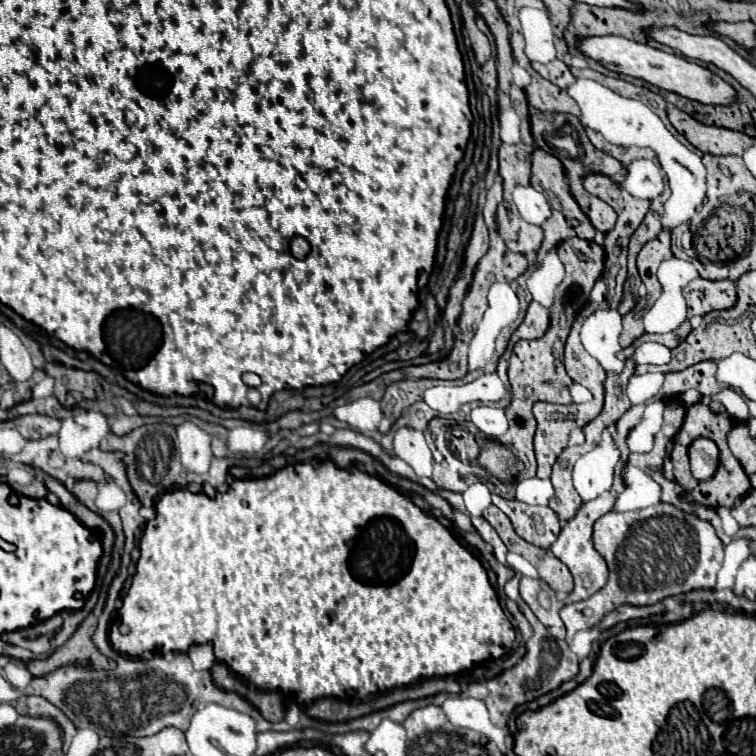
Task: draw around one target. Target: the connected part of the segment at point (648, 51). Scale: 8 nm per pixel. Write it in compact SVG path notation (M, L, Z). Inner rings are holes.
M594 36L594 38L584 38L580 44L580 50L590 58L594 58L596 62L600 62L602 66L606 66L608 70L646 80L662 90L680 94L684 98L690 98L702 104L720 104L720 106L736 102L736 90L720 76L712 74L708 68L696 62L690 62L686 58L680 58L676 54L666 54L648 44L638 44L622 36Z

